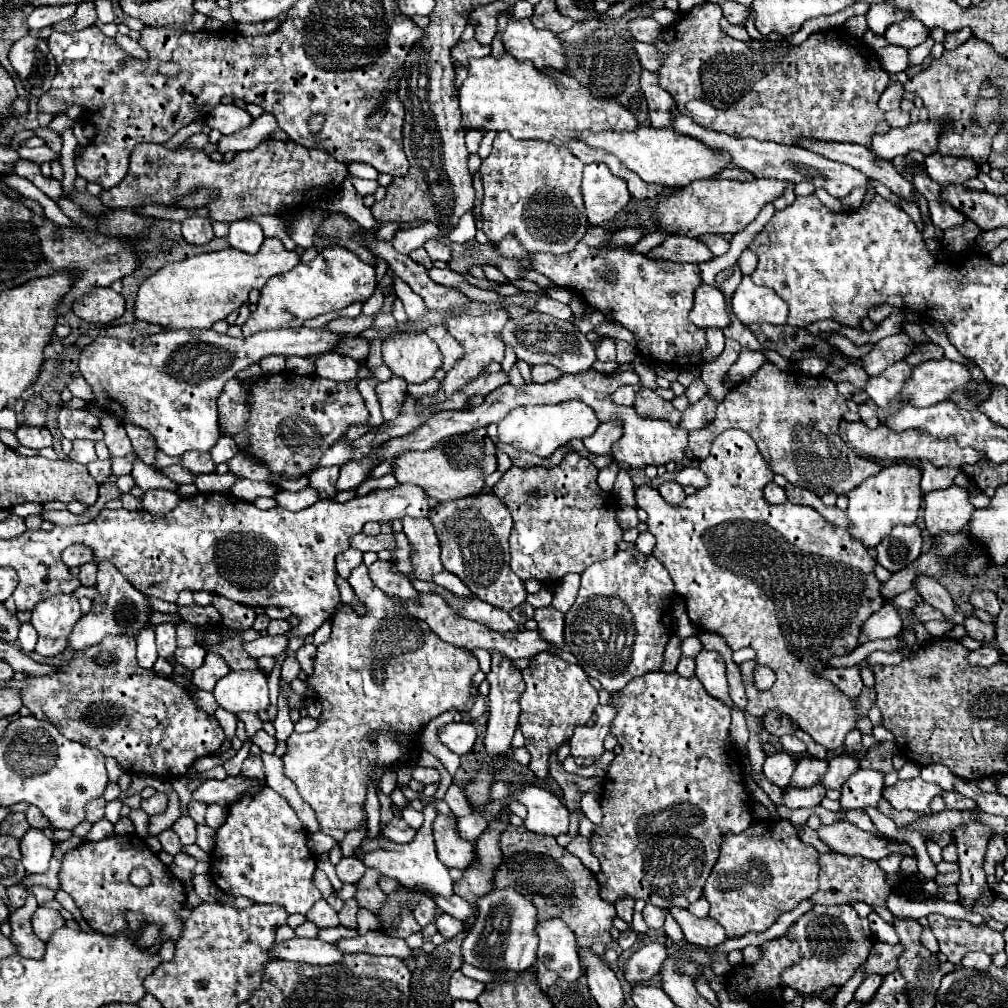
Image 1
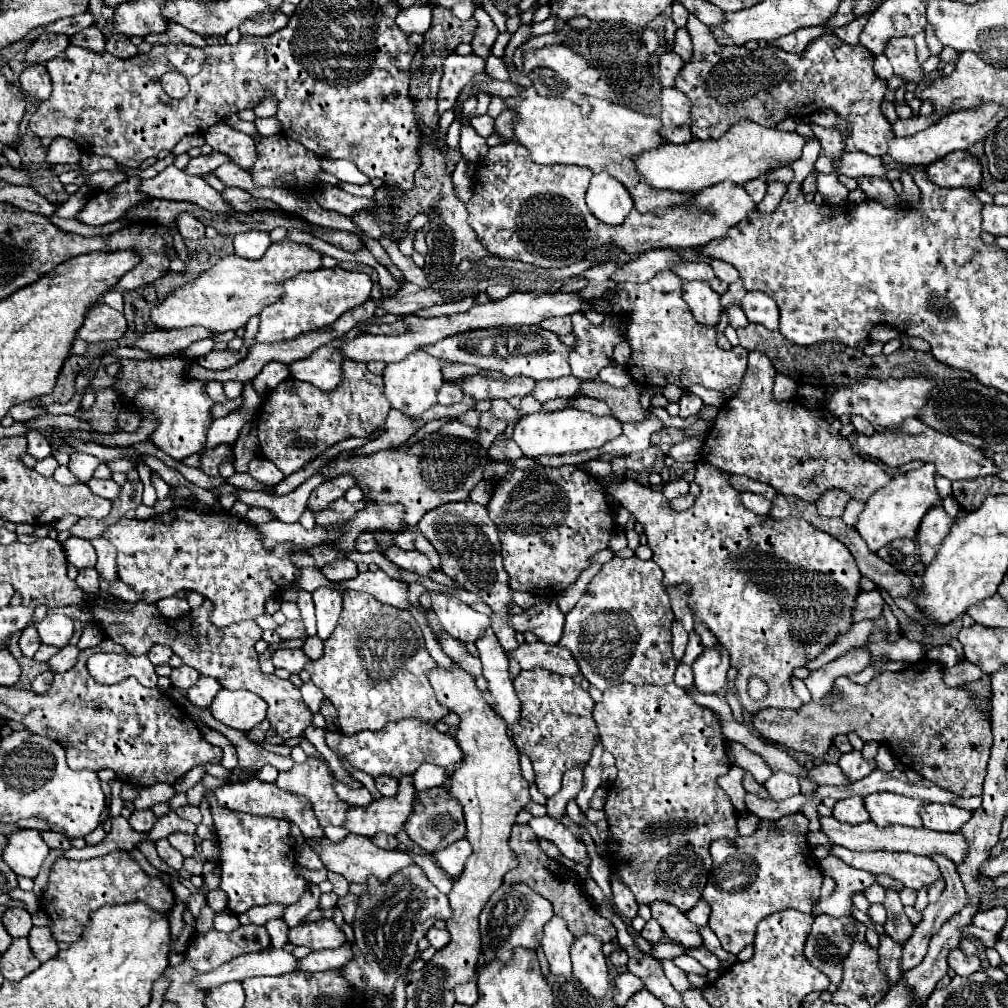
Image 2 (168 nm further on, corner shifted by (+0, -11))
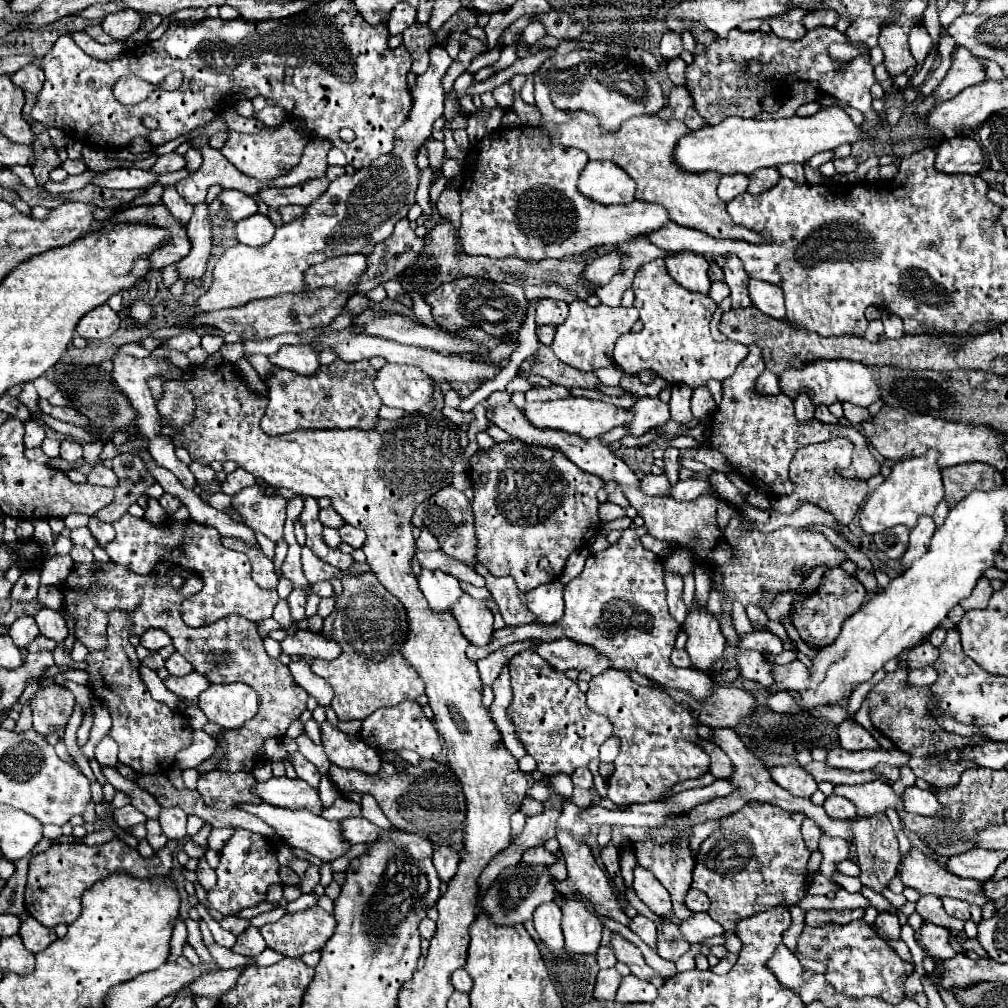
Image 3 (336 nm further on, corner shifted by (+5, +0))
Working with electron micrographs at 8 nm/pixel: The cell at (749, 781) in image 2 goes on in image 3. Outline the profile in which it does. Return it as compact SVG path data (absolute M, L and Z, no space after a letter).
M700 740L700 744L710 754L710 760L712 760L710 762L710 772L716 778L732 778L734 766L732 766L730 758L726 756L726 752L722 752L722 748L718 748L714 742L708 742L708 740Z

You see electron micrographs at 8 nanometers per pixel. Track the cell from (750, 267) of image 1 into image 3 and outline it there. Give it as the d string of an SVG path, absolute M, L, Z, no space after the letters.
M712 282L710 292L708 292L708 296L710 296L716 304L722 302L724 298L728 298L728 294L730 294L730 288L728 288L724 282Z

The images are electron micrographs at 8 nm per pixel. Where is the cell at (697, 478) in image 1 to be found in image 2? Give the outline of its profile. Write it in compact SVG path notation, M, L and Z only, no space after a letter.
M675 479L675 481L669 481L661 487L661 493L671 501L675 497L681 497L685 493L689 493L689 483L685 479Z

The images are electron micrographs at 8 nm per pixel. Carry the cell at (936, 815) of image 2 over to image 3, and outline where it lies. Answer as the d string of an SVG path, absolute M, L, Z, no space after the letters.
M910 786L902 794L904 810L920 816L934 816L938 810L942 810L942 804L938 802L936 794L930 790L920 790L918 786Z

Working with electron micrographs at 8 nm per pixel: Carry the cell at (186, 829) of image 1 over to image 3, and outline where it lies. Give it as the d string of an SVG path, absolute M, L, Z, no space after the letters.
M180 808L162 810L158 822L162 824L162 830L170 840L184 840L188 834L186 832L186 814Z

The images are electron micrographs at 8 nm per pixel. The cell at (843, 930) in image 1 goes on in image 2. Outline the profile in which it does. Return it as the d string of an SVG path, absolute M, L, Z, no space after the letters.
M819 915L813 921L813 929L805 943L805 955L813 967L829 977L831 983L841 983L841 963L851 949L851 943L865 939L865 925L845 917Z

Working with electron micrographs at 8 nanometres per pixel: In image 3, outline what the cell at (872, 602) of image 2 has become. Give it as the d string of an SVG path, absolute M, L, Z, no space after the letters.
M832 568L826 574L826 578L822 580L822 586L818 586L818 592L810 594L810 598L806 600L804 606L792 608L790 618L804 642L826 646L836 640L844 620L862 608L862 604L866 602L866 596L868 596L868 592L858 578L848 576L842 568Z

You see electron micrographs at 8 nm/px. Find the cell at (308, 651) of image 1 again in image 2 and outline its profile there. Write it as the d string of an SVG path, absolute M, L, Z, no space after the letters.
M317 635L307 637L307 639L305 639L305 645L303 645L303 651L307 651L307 655L309 655L313 661L319 659L319 657L323 655L323 641L321 641Z

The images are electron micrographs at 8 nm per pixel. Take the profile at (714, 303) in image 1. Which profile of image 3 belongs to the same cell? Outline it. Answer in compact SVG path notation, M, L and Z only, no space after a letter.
M680 252L666 258L668 274L690 292L708 294L710 280L708 280L708 262L704 256L696 256L692 252Z

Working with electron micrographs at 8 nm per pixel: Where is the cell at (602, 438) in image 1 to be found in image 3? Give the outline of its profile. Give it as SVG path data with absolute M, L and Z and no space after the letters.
M638 398L638 402L630 408L630 412L634 414L632 422L628 424L628 432L632 436L642 436L646 430L654 428L654 426L662 426L664 422L670 420L670 408L668 404L660 402L660 398Z

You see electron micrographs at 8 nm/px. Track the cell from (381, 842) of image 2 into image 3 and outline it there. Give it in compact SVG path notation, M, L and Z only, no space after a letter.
M346 818L340 824L342 824L342 832L350 844L374 842L380 836L380 828L372 822L368 822L366 818Z

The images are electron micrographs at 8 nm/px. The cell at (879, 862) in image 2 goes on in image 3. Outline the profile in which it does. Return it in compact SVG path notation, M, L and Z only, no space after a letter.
M910 848L902 856L898 878L904 886L910 886L920 894L936 894L940 898L952 896L978 906L984 906L988 902L988 898L982 894L980 882L946 872L946 868L942 868L936 860L932 860L918 848Z

